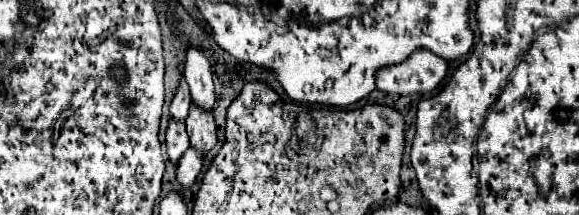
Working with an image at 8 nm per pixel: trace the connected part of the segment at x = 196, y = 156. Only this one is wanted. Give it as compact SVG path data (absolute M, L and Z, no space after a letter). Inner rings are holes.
M189 147L177 165L177 179L183 187L191 187L203 167L203 151Z

